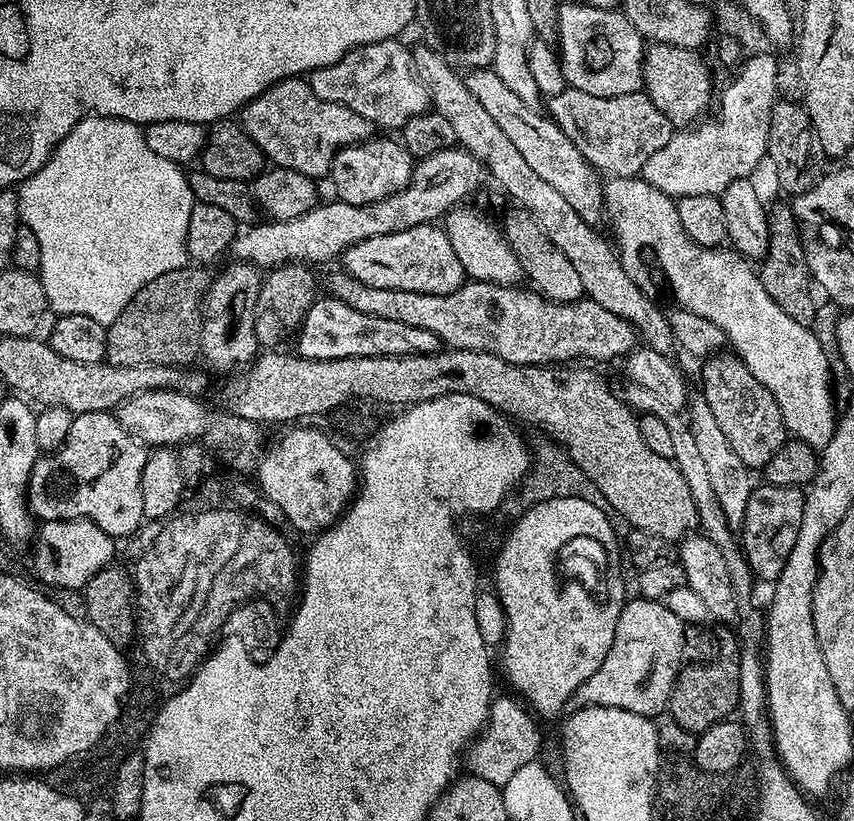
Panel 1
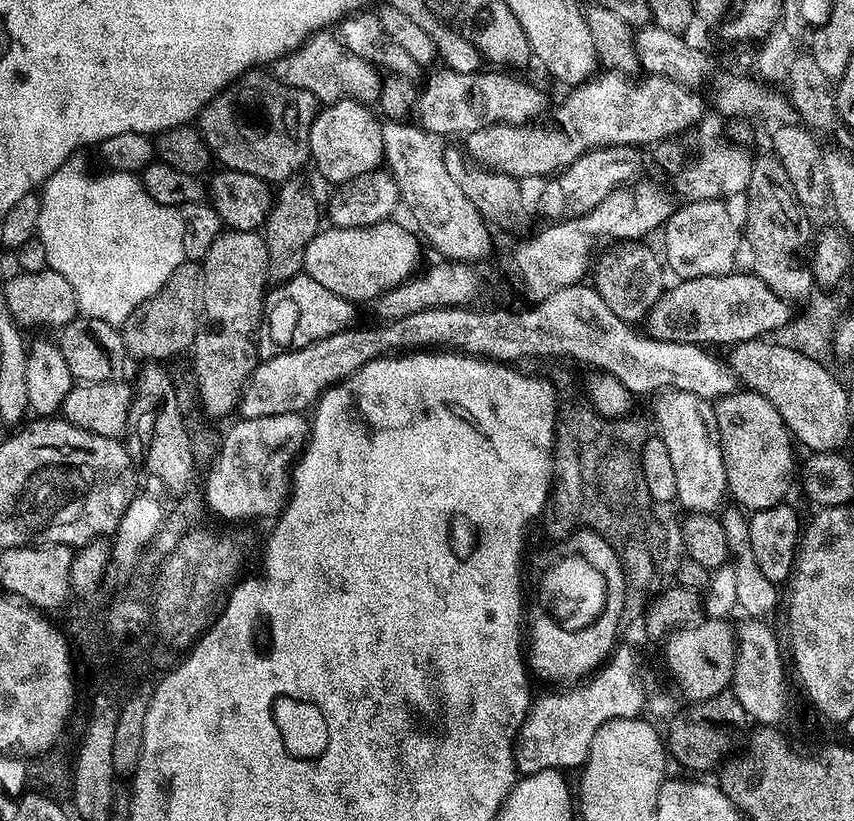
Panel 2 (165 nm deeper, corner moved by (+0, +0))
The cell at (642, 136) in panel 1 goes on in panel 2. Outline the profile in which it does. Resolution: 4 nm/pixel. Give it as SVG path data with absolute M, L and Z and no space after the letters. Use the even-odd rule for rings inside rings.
M436 66L431 69L428 77L425 75L424 89L419 89L418 99L415 105L415 115L420 115L418 124L425 132L429 132L436 138L441 136L460 136L466 138L472 132L486 130L486 126L495 124L527 124L541 119L540 116L548 108L548 96L540 88L532 84L526 84L522 80L514 80L513 75L502 70L481 70L470 74L458 74L454 70L443 66Z

